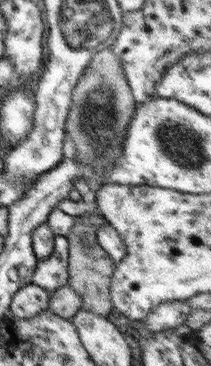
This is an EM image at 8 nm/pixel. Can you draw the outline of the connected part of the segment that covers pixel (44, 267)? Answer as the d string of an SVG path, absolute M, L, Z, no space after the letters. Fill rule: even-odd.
M55 236L54 251L44 259L37 259L32 283L55 291L68 282L69 242L64 236Z

